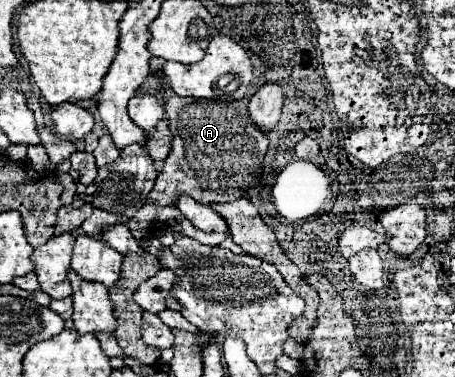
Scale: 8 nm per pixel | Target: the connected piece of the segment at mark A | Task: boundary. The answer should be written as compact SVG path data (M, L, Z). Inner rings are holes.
M151 56L149 68L151 68L151 76L157 74L157 78L161 78L161 92L163 92L161 100L163 100L165 116L169 120L169 130L175 136L171 142L171 152L163 160L155 186L147 202L137 210L137 216L117 218L117 214L109 214L105 210L95 208L93 214L81 224L83 232L97 240L103 240L105 228L115 224L129 226L133 238L137 240L151 238L161 226L157 220L157 212L165 206L175 206L175 200L181 198L181 194L189 194L193 200L201 202L203 206L235 202L235 198L247 196L247 192L259 184L259 178L263 172L267 136L249 122L247 114L241 114L235 106L221 100L179 98L171 90L169 78L165 78L163 74L163 60L157 56Z

